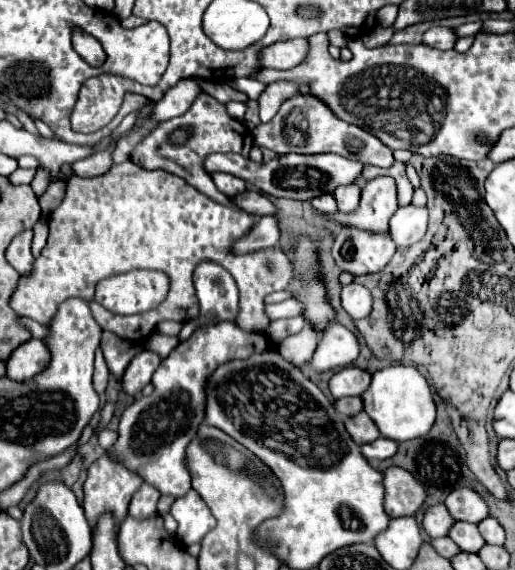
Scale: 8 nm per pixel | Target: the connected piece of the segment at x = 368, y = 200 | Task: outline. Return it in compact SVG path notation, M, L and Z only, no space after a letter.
M377 177L365 183L361 193L361 203L351 213L319 213L323 219L333 221L337 225L349 225L357 229L365 229L371 233L387 233L389 219L399 209L397 205L397 191L395 179L391 177Z

